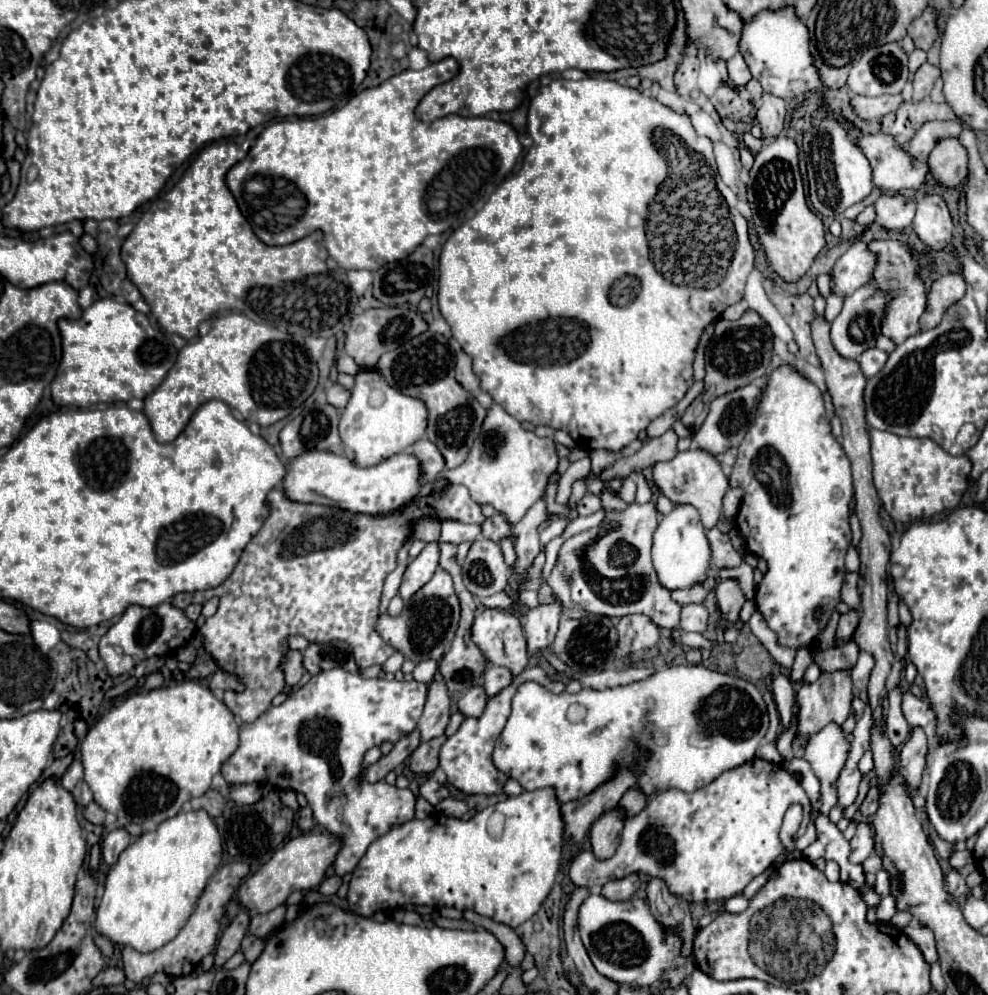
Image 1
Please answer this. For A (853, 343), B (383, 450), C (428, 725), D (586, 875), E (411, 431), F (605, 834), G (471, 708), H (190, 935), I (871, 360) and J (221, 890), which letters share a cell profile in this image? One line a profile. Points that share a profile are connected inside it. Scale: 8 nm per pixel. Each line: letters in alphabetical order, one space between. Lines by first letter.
A
B E
C
D
F
G
H J
I

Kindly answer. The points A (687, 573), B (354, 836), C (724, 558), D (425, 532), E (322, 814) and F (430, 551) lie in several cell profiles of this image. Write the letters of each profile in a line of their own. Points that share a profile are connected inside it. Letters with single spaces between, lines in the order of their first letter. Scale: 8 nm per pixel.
A
B E
C
D
F

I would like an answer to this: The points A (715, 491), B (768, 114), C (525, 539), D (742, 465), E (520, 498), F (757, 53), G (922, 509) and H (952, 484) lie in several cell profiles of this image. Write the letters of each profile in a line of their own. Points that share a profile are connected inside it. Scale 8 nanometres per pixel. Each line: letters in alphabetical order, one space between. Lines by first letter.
A
B
C
D
E
F
G H

